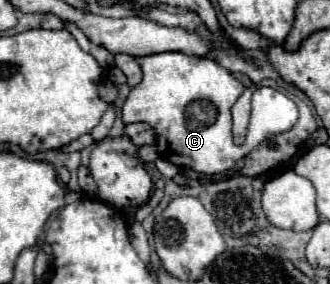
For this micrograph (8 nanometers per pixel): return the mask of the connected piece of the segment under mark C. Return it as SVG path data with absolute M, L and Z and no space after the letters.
M156 53L136 61L144 77L122 107L124 123L148 123L156 131L160 157L178 167L190 167L206 175L230 171L244 157L242 145L234 145L230 131L230 109L242 95L242 83L212 57Z

